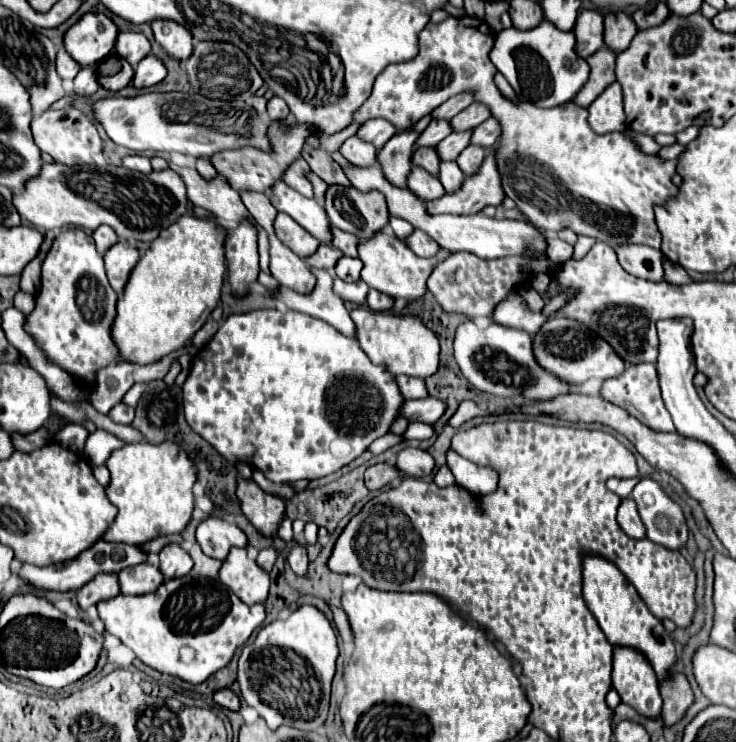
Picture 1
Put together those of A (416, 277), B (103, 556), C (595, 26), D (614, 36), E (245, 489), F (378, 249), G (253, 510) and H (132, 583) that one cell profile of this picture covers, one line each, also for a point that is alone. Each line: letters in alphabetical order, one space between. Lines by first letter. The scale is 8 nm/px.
A F
B
C
D
E G
H

